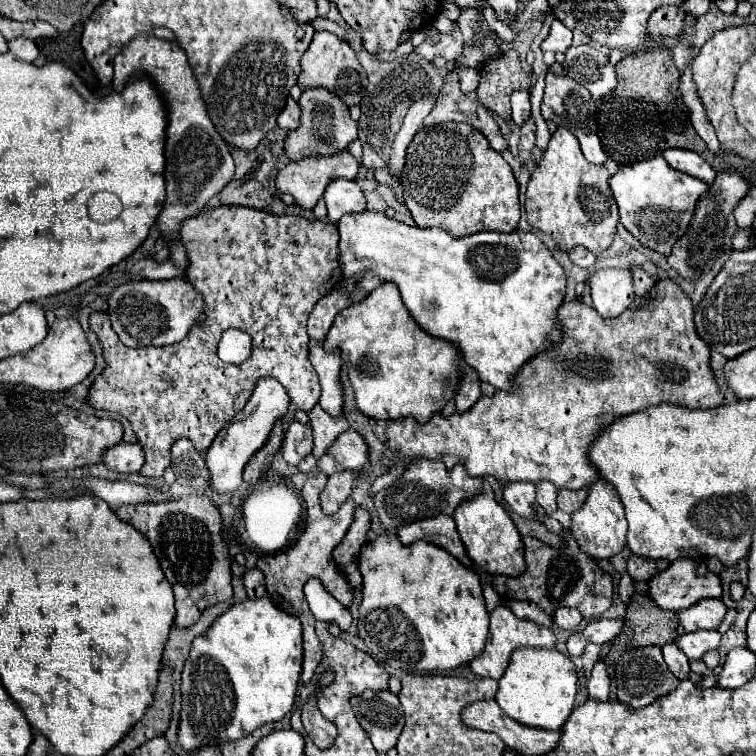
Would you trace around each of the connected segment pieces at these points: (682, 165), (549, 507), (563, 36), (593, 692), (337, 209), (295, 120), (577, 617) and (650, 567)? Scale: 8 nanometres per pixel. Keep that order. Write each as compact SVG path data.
M668 149L662 153L662 157L678 171L682 173L688 173L704 183L712 183L714 181L714 169L694 151L688 151L688 149Z
M538 481L536 483L536 489L538 489L538 503L540 507L550 515L556 511L556 495L558 495L558 489L556 485L548 483L548 481Z
M554 19L552 27L550 27L550 35L546 37L546 41L542 43L542 51L566 51L572 45L572 31L568 27L564 27L558 19Z
M598 661L594 665L588 693L596 701L608 701L608 695L610 695L610 679L608 679L608 673L606 673L606 665L602 661Z
M332 179L324 191L328 219L330 223L338 223L344 213L362 213L366 211L366 199L356 181Z
M288 97L284 113L280 113L280 117L278 117L278 127L286 129L286 131L294 131L298 125L300 125L300 107L292 97Z
M560 607L556 613L554 613L554 623L560 627L560 629L566 629L566 631L574 631L582 621L582 613L578 609L570 609L570 607Z
M632 555L628 559L628 573L634 581L648 581L652 579L656 573L664 571L670 563L664 559L646 559L646 557L638 557Z

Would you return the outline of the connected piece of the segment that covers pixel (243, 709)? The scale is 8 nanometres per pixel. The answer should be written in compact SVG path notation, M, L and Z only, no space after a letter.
M260 597L260 599L246 599L242 603L236 603L232 605L226 613L222 613L212 625L210 629L206 631L206 635L200 635L194 639L192 643L192 649L190 649L190 657L184 665L184 671L182 671L182 695L188 703L188 711L182 713L182 719L180 719L180 731L178 731L178 741L180 745L184 747L184 751L196 751L200 747L206 747L206 745L222 745L226 739L234 741L234 739L242 739L246 737L248 733L252 733L254 729L258 729L260 725L264 723L274 723L274 721L280 721L294 705L294 697L296 697L296 689L298 689L298 679L300 679L300 671L302 671L302 625L300 625L300 619L298 617L292 617L288 613L284 613L282 609L278 609L268 597Z

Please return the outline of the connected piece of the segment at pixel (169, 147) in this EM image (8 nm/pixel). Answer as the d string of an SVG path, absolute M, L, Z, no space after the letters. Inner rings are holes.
M138 33L114 57L114 89L120 93L132 73L144 71L152 77L168 105L168 139L166 139L166 205L158 217L158 227L166 235L176 235L178 227L228 185L234 177L234 159L230 147L214 129L206 105L200 97L200 87L188 65L184 49L178 41L158 39L152 33Z

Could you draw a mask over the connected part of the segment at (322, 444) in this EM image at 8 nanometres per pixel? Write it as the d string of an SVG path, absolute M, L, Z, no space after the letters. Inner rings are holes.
M316 405L308 413L308 417L310 417L310 425L314 429L314 451L312 451L312 455L316 459L322 459L326 455L326 451L332 447L332 441L336 441L336 437L348 429L348 421L344 417L342 419L330 417L320 405Z

